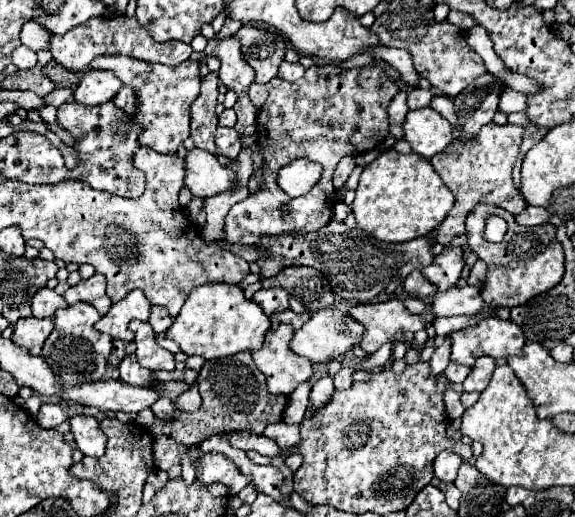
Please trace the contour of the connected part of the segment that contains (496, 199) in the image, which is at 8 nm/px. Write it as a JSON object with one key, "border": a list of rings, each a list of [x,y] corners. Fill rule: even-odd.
{"border":[[[441,96],[440,99],[432,99],[430,106],[445,117],[454,127],[453,141],[449,147],[435,155],[431,159],[433,169],[437,171],[437,175],[443,179],[443,183],[455,193],[457,201],[453,205],[453,209],[449,211],[449,215],[443,219],[443,223],[437,227],[437,243],[445,245],[449,243],[453,237],[463,235],[466,232],[465,220],[469,211],[481,201],[481,203],[489,203],[489,205],[497,205],[507,209],[511,215],[519,215],[527,203],[525,199],[519,195],[511,171],[513,165],[519,157],[519,147],[525,135],[525,127],[521,125],[495,125],[489,123],[485,127],[481,127],[479,135],[473,139],[471,145],[461,143],[461,129],[459,129],[458,119],[454,110],[454,105],[451,99],[447,96]]]}

